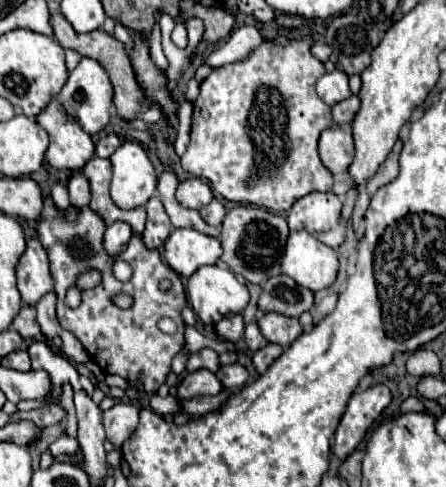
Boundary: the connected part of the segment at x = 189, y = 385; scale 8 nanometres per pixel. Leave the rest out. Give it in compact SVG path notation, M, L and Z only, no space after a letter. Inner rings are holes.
M195 370L191 374L187 374L177 390L177 398L193 398L199 394L211 394L217 396L219 392L223 392L223 384L219 382L219 378L213 372L207 370Z

